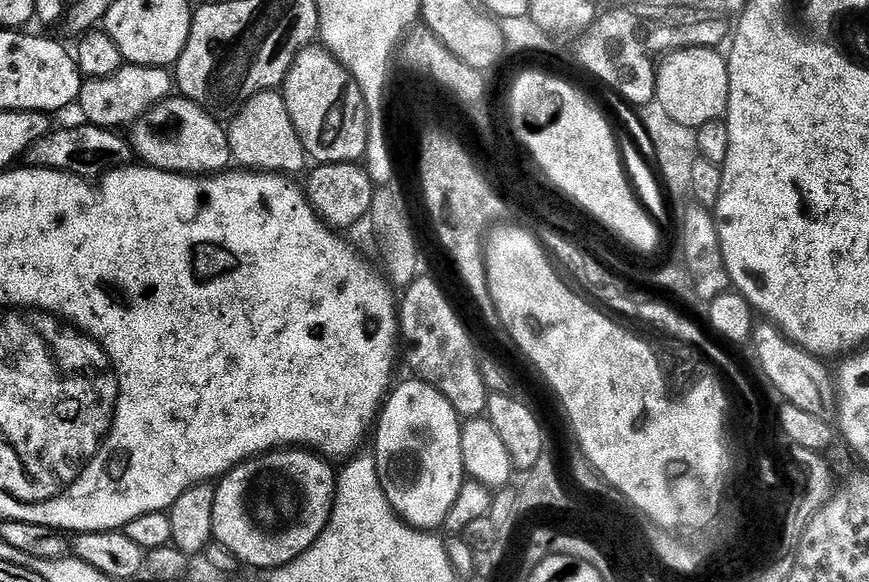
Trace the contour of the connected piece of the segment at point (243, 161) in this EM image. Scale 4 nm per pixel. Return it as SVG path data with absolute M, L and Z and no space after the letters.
M279 91L254 94L254 98L239 105L236 114L232 125L227 125L226 131L233 161L241 169L292 174L292 171L306 160L302 138L298 138L298 130L294 130L290 110L286 110L286 102Z

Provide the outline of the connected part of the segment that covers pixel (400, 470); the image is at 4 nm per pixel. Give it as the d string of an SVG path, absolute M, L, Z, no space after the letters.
M411 379L405 384L397 383L391 389L374 432L374 440L376 436L374 459L382 482L382 490L396 515L414 528L436 530L436 527L440 528L445 523L452 507L458 502L466 479L460 433L462 418L438 389L427 384L425 380Z

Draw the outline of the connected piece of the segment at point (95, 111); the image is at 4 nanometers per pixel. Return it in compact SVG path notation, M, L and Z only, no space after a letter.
M125 63L114 74L106 77L85 79L80 85L78 109L83 119L95 128L120 130L131 126L145 116L155 104L169 99L174 92L174 76L168 68L151 68L145 64Z

